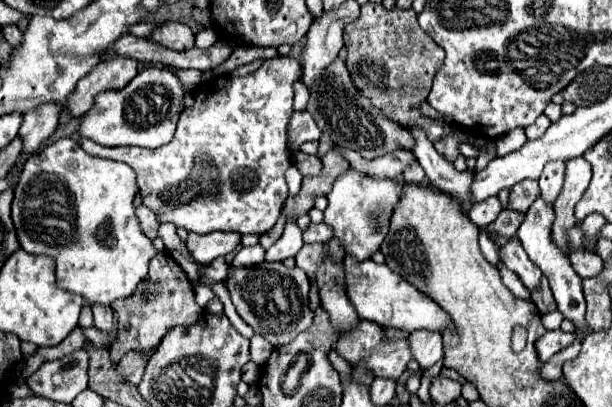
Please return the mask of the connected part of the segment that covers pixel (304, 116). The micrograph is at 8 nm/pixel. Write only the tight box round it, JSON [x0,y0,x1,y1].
[288,112,320,152]

